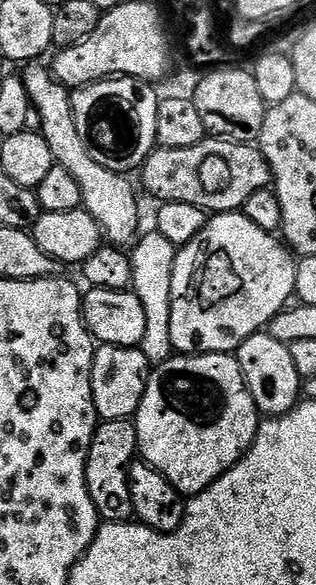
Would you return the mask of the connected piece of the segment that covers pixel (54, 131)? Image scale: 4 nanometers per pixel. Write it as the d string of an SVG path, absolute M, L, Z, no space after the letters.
M40 63L29 64L25 68L28 70L23 71L22 78L38 114L38 121L40 117L39 132L44 134L46 143L50 143L53 162L66 167L66 171L74 175L74 180L82 191L82 208L94 215L100 225L101 234L117 247L131 246L141 229L140 205L136 202L136 193L128 182L129 178L125 174L102 167L102 163L96 162L94 155L90 155L86 143L82 143L82 135L78 135L78 123L74 123L72 93L53 77L51 68L44 66L43 69L42 66Z

